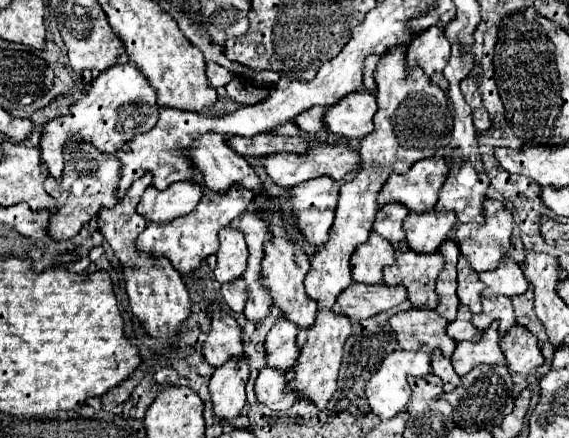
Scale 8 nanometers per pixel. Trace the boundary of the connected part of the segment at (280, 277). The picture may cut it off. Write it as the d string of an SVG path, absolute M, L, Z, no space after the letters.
M270 201L268 205L270 205L272 241L266 243L266 259L262 263L262 287L270 291L272 305L278 307L280 313L288 321L292 321L300 329L308 329L308 327L314 325L314 319L316 319L316 303L306 299L306 293L304 293L304 277L306 277L306 273L310 269L310 259L308 259L308 255L300 247L296 247L286 237L286 231L282 229L282 219L274 211L274 201Z

